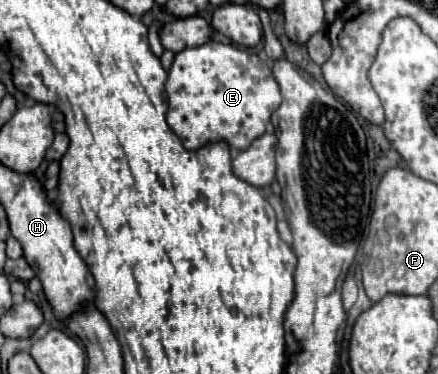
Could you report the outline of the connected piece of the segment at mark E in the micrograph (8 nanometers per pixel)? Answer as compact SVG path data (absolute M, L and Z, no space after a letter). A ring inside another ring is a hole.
M206 41L204 45L188 47L176 53L174 63L168 71L166 93L168 93L166 121L170 129L182 139L188 151L196 151L198 147L204 147L208 143L220 143L220 141L226 141L230 149L246 151L246 147L250 147L250 143L258 139L258 135L264 135L270 123L270 115L276 111L276 107L282 101L278 83L270 67L264 61L260 61L256 53L242 51L218 41Z

